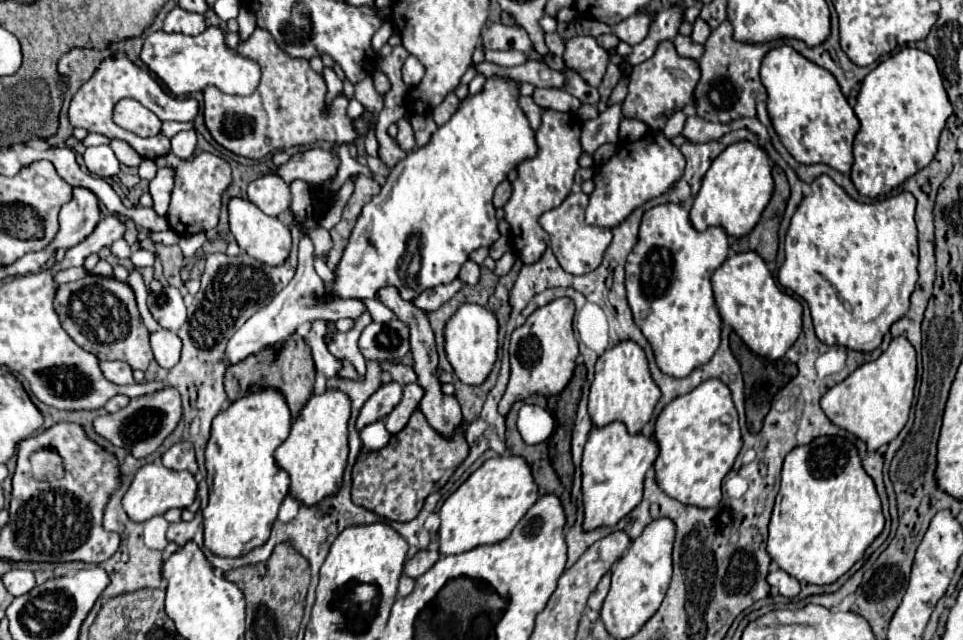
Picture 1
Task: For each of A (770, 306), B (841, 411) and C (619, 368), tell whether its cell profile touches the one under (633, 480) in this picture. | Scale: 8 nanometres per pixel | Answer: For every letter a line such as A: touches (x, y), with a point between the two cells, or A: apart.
A: apart
B: apart
C: touches (619, 422)

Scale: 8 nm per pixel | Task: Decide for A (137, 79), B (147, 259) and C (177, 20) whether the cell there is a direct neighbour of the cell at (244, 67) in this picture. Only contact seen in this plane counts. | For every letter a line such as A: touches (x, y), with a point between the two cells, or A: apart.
A: touches (178, 96)
B: apart
C: touches (183, 33)

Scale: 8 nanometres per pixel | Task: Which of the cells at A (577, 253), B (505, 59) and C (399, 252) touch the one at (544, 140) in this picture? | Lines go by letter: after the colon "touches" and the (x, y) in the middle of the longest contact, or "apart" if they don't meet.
A: touches (548, 210)
B: apart
C: touches (532, 156)

